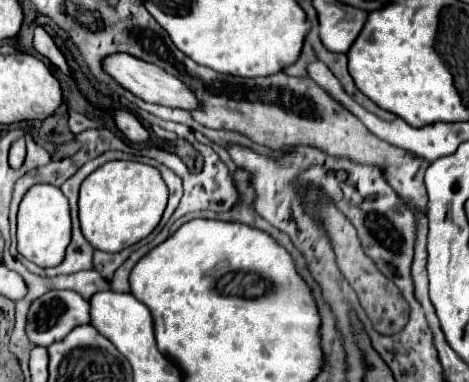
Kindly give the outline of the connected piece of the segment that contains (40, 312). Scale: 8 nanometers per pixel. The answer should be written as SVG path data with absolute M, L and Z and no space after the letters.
M48 291L46 295L42 295L40 299L32 303L30 313L28 313L26 333L32 343L48 347L54 341L64 339L74 327L86 325L86 323L90 323L90 301L88 299L84 299L76 291Z

